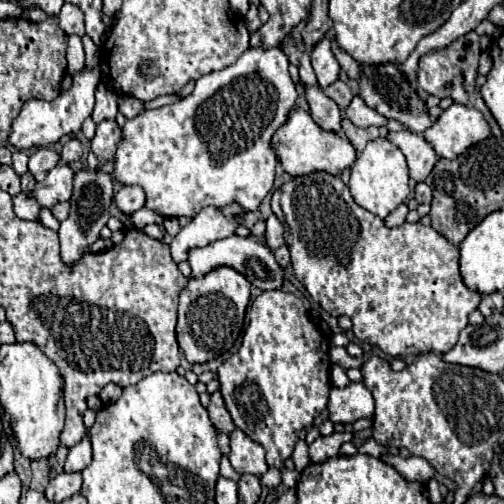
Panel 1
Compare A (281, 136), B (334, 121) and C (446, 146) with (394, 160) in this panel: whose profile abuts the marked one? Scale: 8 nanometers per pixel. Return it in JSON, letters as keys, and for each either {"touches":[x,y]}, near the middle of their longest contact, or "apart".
{"A":{"touches":[354,161]},"B":"apart","C":"apart"}

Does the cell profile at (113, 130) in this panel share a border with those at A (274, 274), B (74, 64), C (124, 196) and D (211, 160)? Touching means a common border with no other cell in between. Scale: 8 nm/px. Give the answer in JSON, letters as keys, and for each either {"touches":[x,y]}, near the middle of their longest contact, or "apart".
{"A":"apart","B":"apart","C":"apart","D":{"touches":[118,144]}}

